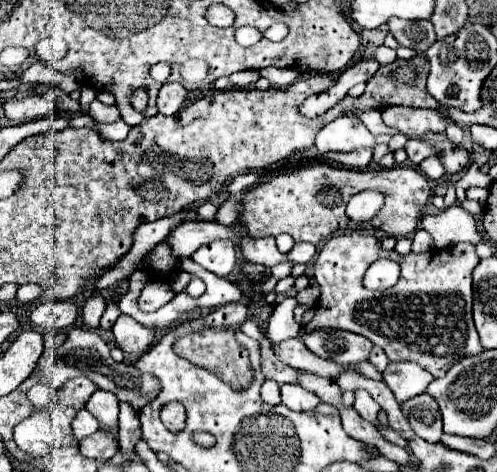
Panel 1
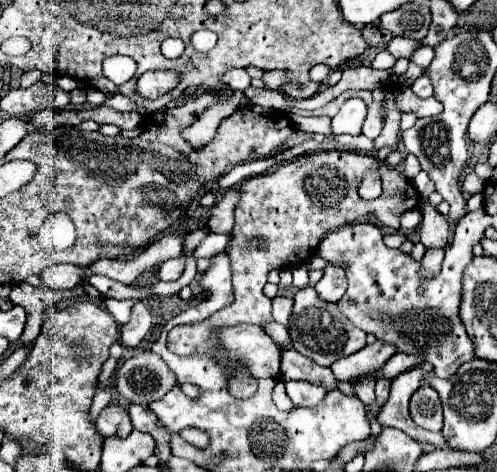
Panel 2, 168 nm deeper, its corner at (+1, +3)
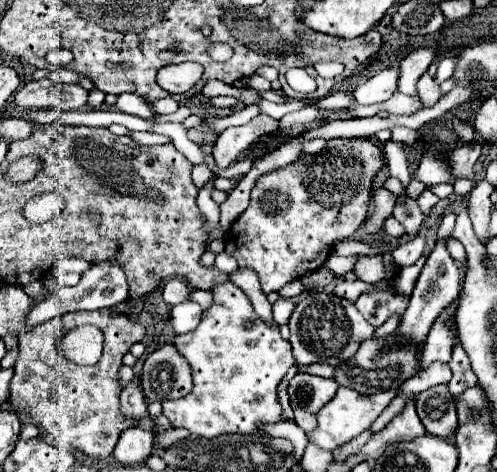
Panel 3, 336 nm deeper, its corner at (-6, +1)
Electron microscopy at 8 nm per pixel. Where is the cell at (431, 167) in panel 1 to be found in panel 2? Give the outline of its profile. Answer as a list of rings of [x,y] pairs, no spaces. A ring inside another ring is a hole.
[[[419,171],[419,175],[413,179],[413,185],[415,185],[415,189],[419,191],[419,195],[425,199],[429,193],[433,193],[435,191],[435,185],[433,185],[433,181],[429,179],[429,175],[425,173],[425,171]]]

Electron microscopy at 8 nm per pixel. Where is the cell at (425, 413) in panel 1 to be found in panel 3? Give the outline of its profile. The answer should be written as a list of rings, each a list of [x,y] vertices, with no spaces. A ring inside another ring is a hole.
[[[436,385],[416,397],[416,411],[430,435],[450,437],[458,427],[456,403],[446,385]]]

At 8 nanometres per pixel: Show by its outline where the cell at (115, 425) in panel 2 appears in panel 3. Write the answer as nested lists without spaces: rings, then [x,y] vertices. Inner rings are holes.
[[[138,377],[134,381],[130,381],[122,389],[120,403],[122,403],[122,413],[126,417],[138,417],[138,419],[146,417],[146,413],[148,413],[148,401],[144,399],[144,393],[142,393]]]

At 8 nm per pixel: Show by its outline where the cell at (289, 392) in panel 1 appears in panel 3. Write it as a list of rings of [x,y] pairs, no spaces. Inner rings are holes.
[[[296,373],[288,383],[288,399],[292,407],[302,407],[316,415],[336,395],[338,387],[334,379]]]

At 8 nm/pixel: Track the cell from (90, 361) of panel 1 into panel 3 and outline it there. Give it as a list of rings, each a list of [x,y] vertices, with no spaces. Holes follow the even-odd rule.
[[[164,345],[150,353],[140,377],[144,395],[150,403],[180,399],[192,391],[192,367],[174,345]]]

